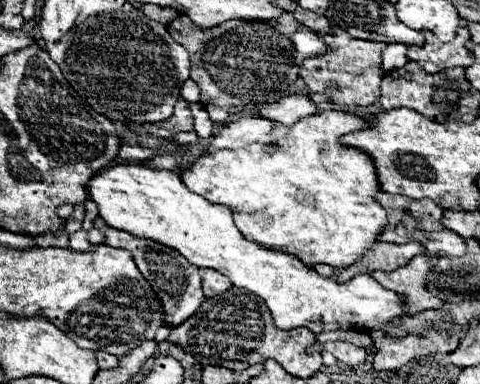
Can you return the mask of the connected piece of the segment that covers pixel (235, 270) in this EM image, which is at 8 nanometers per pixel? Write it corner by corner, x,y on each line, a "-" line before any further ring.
118,164
96,174
88,182
88,190
98,204
98,214
108,226
166,244
178,250
190,264
226,274
236,288
244,288
266,302
280,330
306,326
314,334
328,330
368,334
372,328
380,328
392,338
406,334
400,324
394,324
396,318
406,314
404,296
386,290
370,274
354,276
344,284
334,278
322,278
296,256
246,240
236,228
228,206
210,204
190,192
174,172
152,170
140,164

